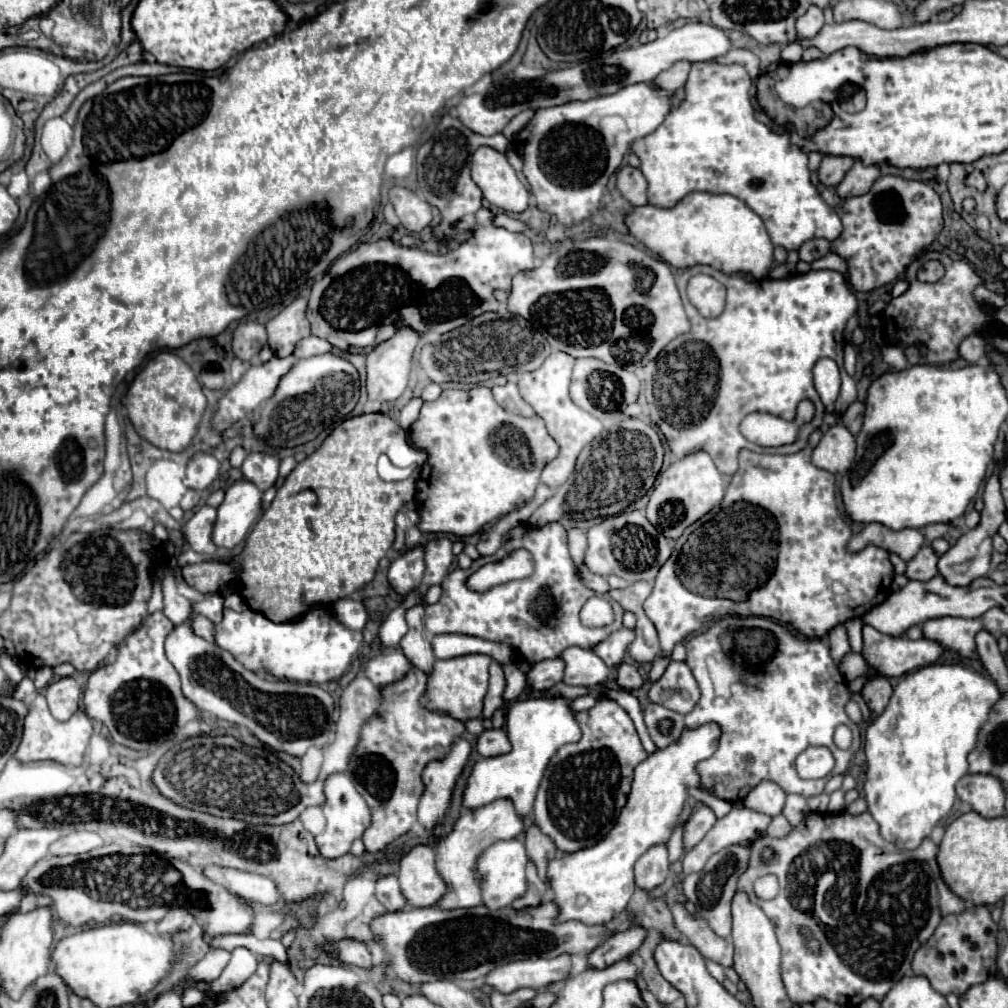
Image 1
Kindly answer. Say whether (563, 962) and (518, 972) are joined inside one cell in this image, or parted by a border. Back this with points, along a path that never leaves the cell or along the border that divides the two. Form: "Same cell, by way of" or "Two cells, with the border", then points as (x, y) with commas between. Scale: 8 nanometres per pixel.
Same cell, by way of (540, 967)

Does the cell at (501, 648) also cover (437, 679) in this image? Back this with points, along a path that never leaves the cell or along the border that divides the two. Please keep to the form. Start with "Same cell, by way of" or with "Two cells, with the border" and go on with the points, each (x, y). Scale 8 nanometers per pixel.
Two cells, with the border (437, 660), (445, 660), (446, 658), (453, 659), (453, 657), (477, 653), (487, 654), (488, 656), (494, 659)

